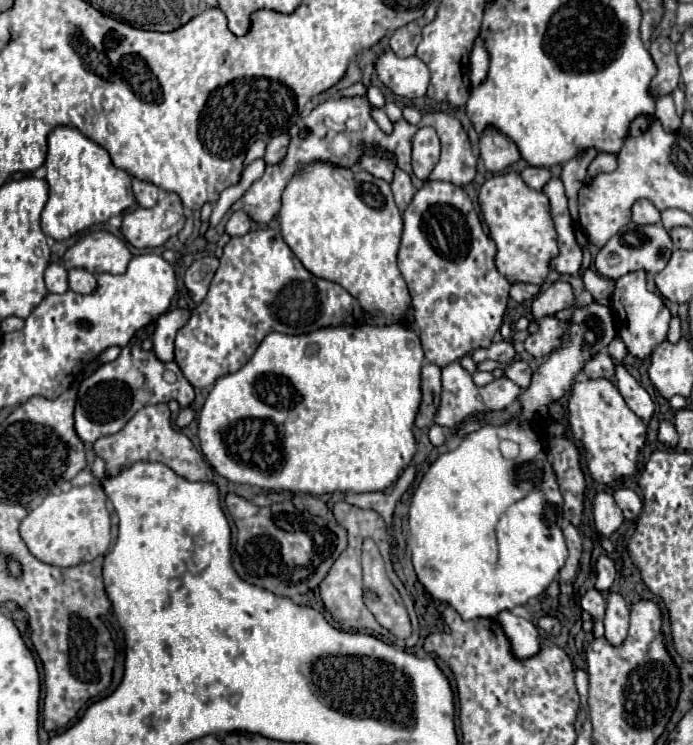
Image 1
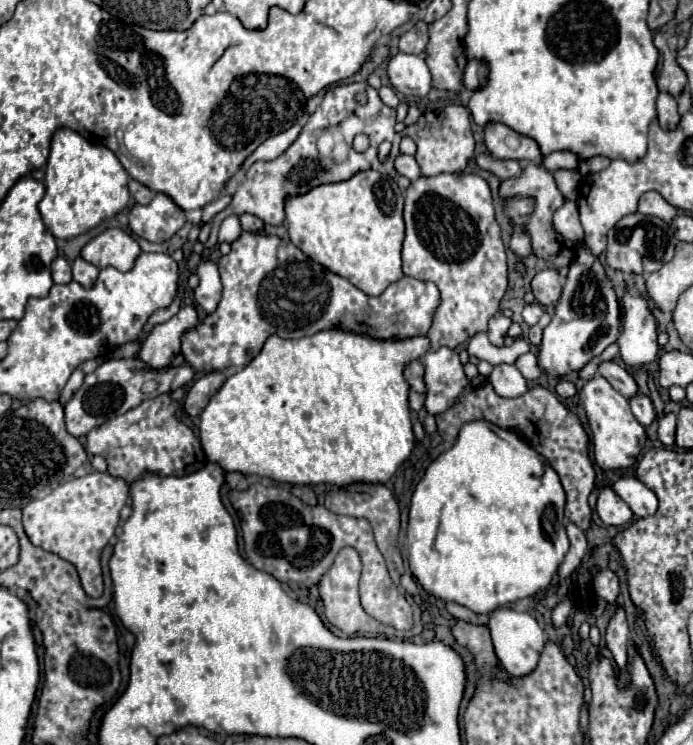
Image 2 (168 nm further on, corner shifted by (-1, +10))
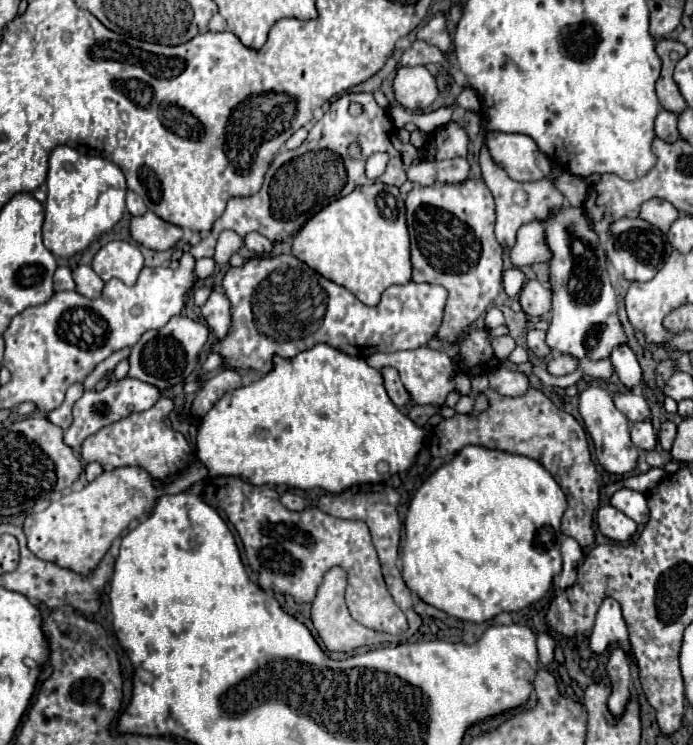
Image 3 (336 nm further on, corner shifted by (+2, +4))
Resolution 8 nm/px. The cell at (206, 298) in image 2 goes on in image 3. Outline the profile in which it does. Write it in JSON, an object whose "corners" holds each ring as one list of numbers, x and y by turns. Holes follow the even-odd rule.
{"corners":[[213,290,211,296,207,298,205,306,201,308,201,314,207,322,207,326,211,328,211,332,215,334,215,338,225,338,227,330,229,330,229,300,223,292,217,292]]}

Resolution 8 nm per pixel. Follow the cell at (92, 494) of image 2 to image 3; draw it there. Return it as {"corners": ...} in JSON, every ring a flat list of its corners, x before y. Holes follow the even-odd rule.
{"corners":[[195,462,187,472,171,478,167,484,153,482,143,470,131,466,103,472,93,482,84,482,79,492,67,493,65,488,63,492,51,494,50,504,45,510,29,514,23,522,27,546,41,560,53,562,81,576,89,576,127,524,133,518,141,518,151,512,159,494,183,492,203,478,207,478,207,470,201,466,201,462]]}

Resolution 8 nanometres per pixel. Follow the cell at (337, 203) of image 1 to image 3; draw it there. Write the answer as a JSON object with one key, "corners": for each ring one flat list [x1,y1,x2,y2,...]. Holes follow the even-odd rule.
{"corners":[[373,182,337,198,293,234,293,254,327,280,345,286,365,306,377,306,385,288,411,280,409,232,399,188]]}

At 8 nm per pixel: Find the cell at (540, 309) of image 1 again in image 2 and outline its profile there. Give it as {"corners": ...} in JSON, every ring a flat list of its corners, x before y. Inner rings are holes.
{"corners":[[548,268,548,270,538,272,532,278,532,294,542,306,556,304,560,300,560,292,562,292,562,280,556,270]]}

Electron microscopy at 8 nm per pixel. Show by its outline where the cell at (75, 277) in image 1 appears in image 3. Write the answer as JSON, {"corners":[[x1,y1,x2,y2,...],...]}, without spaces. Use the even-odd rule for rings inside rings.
{"corners":[[77,266,73,270,73,280,77,284,77,292,87,298,99,298,105,282,93,272,91,266]]}

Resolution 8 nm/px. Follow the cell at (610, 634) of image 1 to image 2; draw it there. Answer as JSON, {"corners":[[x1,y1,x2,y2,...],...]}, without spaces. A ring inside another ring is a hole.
{"corners":[[620,608,616,610,616,614,612,616,612,620,608,624,606,646,612,652,618,670,624,672,624,668,628,664,628,624,626,624,624,610,620,610]]}

